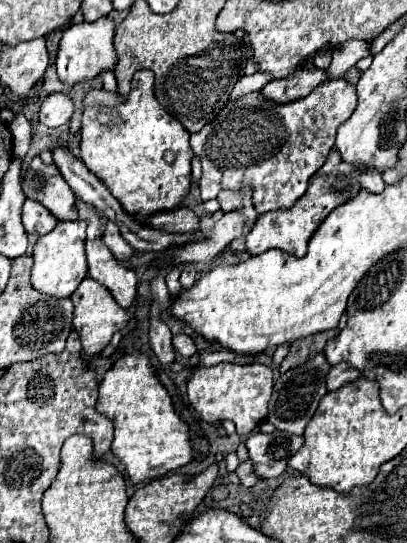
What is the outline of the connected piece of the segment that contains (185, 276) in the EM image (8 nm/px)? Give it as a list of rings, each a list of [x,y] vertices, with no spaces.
[[[186,264],[180,274],[180,284],[182,288],[190,288],[194,282],[196,282],[196,268],[192,264]]]

